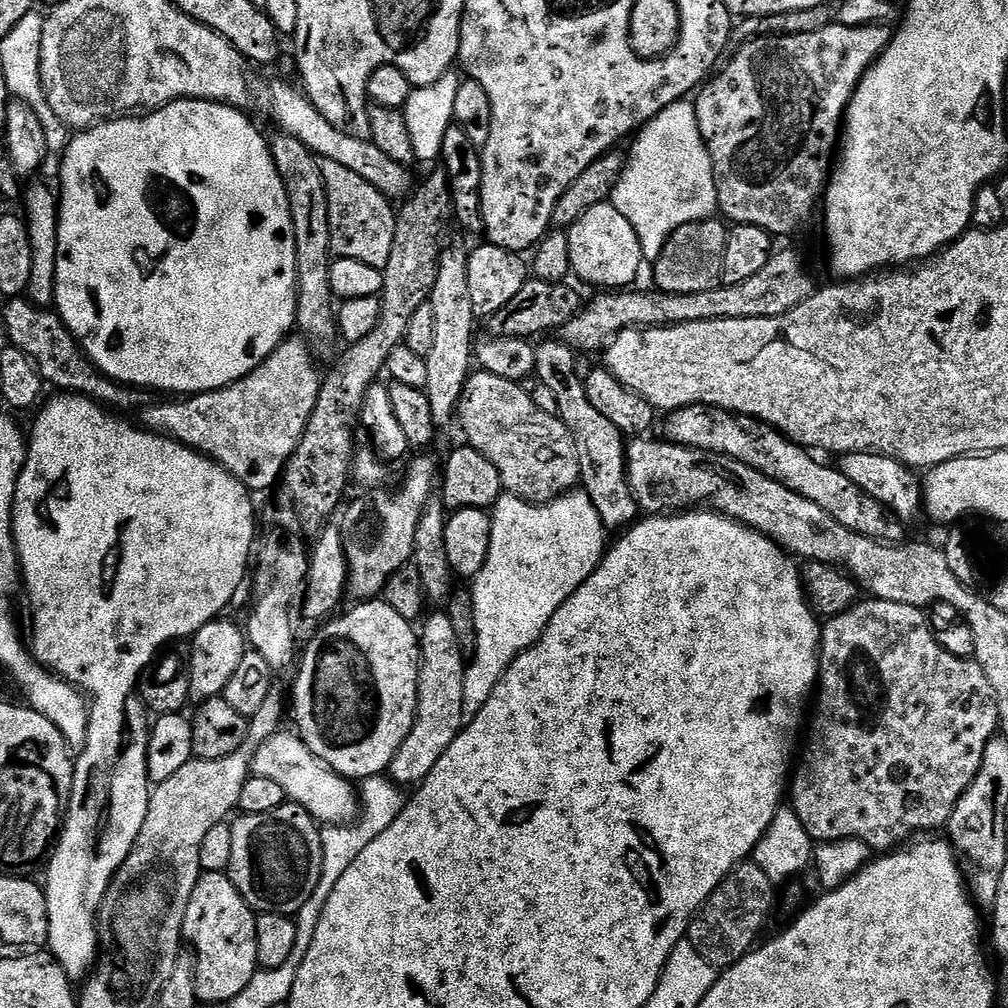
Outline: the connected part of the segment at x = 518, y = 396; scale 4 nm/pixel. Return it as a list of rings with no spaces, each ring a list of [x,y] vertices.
[[[476,370],[469,375],[464,384],[463,399],[458,407],[458,427],[471,447],[477,448],[487,460],[494,462],[505,493],[530,500],[534,504],[546,504],[550,500],[563,496],[580,484],[580,467],[574,438],[559,416],[551,416],[534,406],[531,391],[517,381],[498,378],[483,370]]]

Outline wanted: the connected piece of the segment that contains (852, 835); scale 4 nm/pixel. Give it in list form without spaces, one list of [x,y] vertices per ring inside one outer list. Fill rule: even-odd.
[[[864,598],[845,612],[831,617],[820,629],[818,691],[814,696],[816,713],[813,716],[811,713],[810,723],[806,728],[808,745],[804,748],[804,757],[801,760],[799,757],[795,765],[794,779],[790,784],[790,806],[796,811],[798,818],[802,818],[802,826],[806,826],[806,834],[810,834],[813,841],[861,840],[872,850],[899,849],[905,842],[913,839],[911,836],[915,832],[932,834],[935,833],[932,832],[935,828],[943,829],[950,814],[954,814],[954,806],[958,806],[958,798],[966,794],[970,782],[974,782],[982,766],[982,754],[986,754],[986,746],[997,735],[1000,726],[1000,711],[996,705],[996,695],[990,686],[990,678],[986,678],[986,670],[982,670],[975,659],[946,654],[946,650],[938,646],[933,625],[928,625],[924,615],[925,609],[902,606],[902,602]]]

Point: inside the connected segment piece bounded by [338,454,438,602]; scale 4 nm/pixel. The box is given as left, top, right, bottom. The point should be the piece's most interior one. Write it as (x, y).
(378, 529)

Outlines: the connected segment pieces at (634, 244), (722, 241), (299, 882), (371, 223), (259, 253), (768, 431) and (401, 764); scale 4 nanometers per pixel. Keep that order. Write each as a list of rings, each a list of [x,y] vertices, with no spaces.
[[[611,202],[594,206],[594,210],[586,210],[578,222],[567,229],[569,240],[569,258],[572,272],[580,275],[588,284],[597,284],[600,290],[624,290],[636,280],[640,272],[640,263],[645,259],[638,242],[638,234],[634,234],[634,226],[618,214]]]
[[[720,218],[695,220],[678,226],[678,230],[670,234],[666,246],[662,246],[662,254],[658,254],[651,265],[655,287],[670,294],[698,294],[698,290],[714,290],[724,283],[722,266],[726,259],[728,230],[729,225]]]
[[[291,802],[278,806],[278,810],[270,810],[270,814],[240,814],[237,817],[231,821],[234,846],[230,849],[230,866],[226,873],[232,879],[232,885],[257,913],[295,917],[296,912],[306,906],[306,898],[314,894],[314,886],[318,886],[322,874],[321,825],[307,808]]]
[[[319,158],[319,162],[330,210],[333,257],[366,262],[366,266],[383,270],[386,262],[390,262],[390,250],[394,250],[396,212],[393,201],[370,186],[366,178],[358,178],[358,174],[346,170],[346,166],[330,162],[330,158]]]
[[[175,100],[162,108],[149,111],[147,114],[129,114],[123,118],[106,120],[103,124],[94,124],[90,128],[77,131],[69,139],[64,149],[64,161],[58,177],[58,199],[60,201],[60,221],[58,222],[58,254],[56,255],[56,295],[54,311],[60,321],[68,327],[82,351],[88,355],[92,365],[103,376],[109,376],[120,384],[130,384],[134,388],[147,388],[160,392],[180,392],[176,394],[195,394],[197,392],[213,392],[219,388],[238,382],[238,378],[246,378],[250,370],[254,370],[274,349],[289,339],[296,322],[296,255],[294,254],[294,222],[290,218],[290,202],[286,198],[286,186],[282,186],[282,178],[274,166],[272,152],[268,148],[268,140],[252,125],[252,120],[241,109],[231,108],[228,104],[219,104],[213,100]]]
[[[691,404],[685,408],[674,408],[665,416],[668,417],[664,420],[662,436],[668,443],[697,448],[703,452],[717,452],[723,456],[740,460],[746,466],[766,474],[766,478],[774,478],[778,482],[782,482],[782,486],[794,490],[794,494],[802,494],[804,498],[814,502],[816,506],[820,506],[822,510],[830,514],[836,522],[856,533],[866,534],[868,537],[884,543],[901,543],[905,539],[905,525],[897,517],[891,516],[885,506],[864,493],[837,467],[833,465],[827,467],[818,462],[809,449],[803,448],[801,444],[795,444],[784,433],[778,432],[768,425],[765,420],[757,420],[751,416],[738,416],[734,412],[727,412],[724,408],[712,408],[709,404]]]
[[[440,610],[430,616],[418,628],[420,677],[414,726],[410,734],[406,734],[406,742],[398,746],[398,754],[394,754],[390,769],[391,779],[400,786],[405,786],[404,784],[416,786],[424,781],[430,770],[438,766],[438,758],[446,754],[450,742],[454,742],[454,738],[466,723],[462,710],[462,682],[466,654],[460,649],[460,643],[454,634],[447,611]]]

